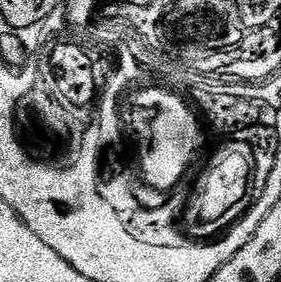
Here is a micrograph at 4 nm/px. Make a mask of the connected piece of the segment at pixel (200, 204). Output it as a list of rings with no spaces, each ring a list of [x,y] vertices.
[[[229,142],[221,146],[213,154],[213,159],[205,166],[201,179],[197,182],[197,191],[190,196],[190,206],[185,210],[185,222],[183,230],[190,239],[203,243],[218,243],[224,241],[230,233],[237,230],[245,221],[253,207],[255,186],[253,190],[253,173],[257,170],[257,162],[253,159],[253,150],[245,142]]]

